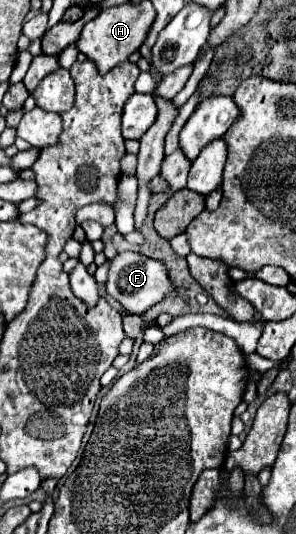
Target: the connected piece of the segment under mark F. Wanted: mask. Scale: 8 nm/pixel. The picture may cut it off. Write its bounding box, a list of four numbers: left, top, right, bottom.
[105,253,175,315]

